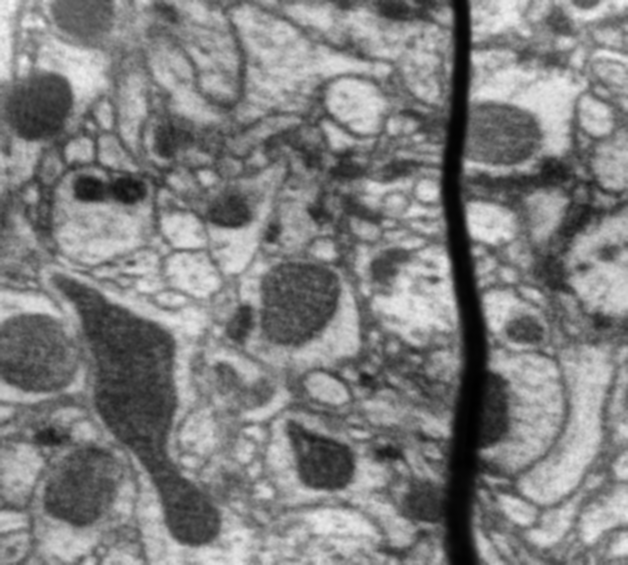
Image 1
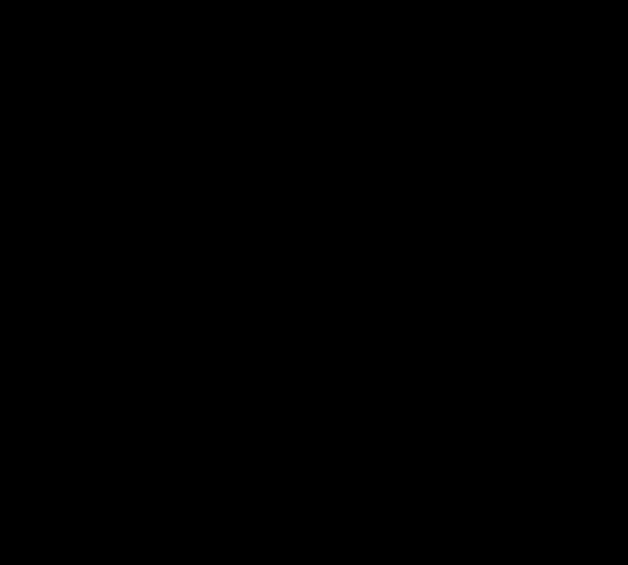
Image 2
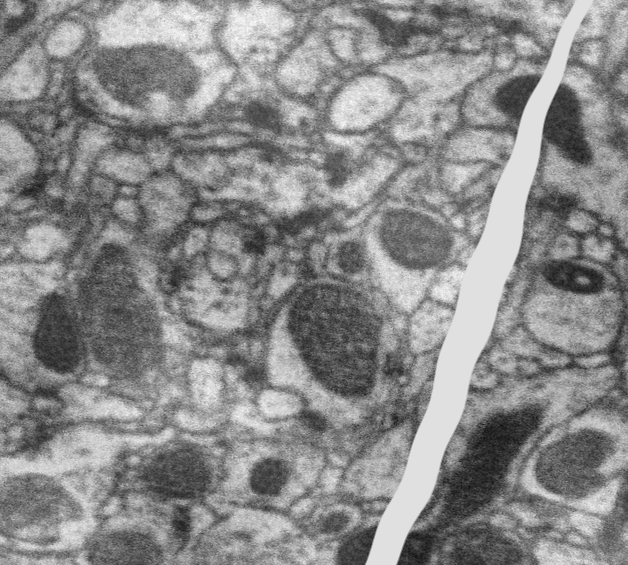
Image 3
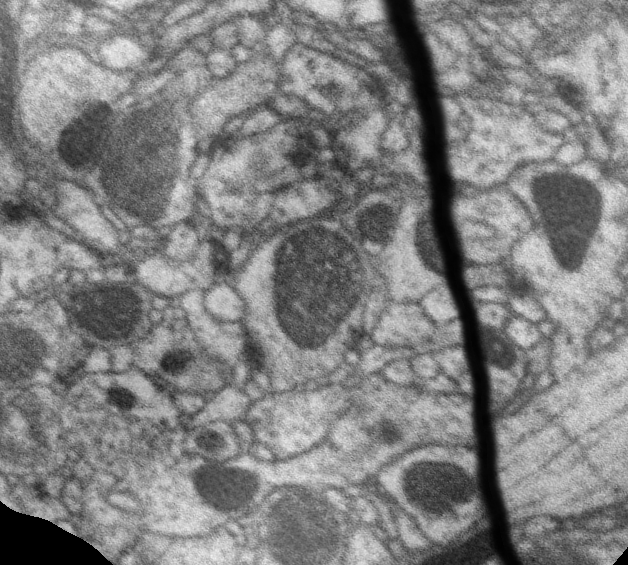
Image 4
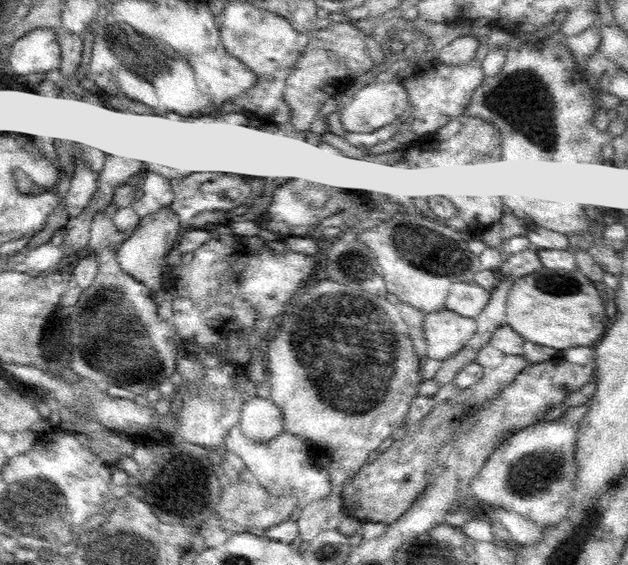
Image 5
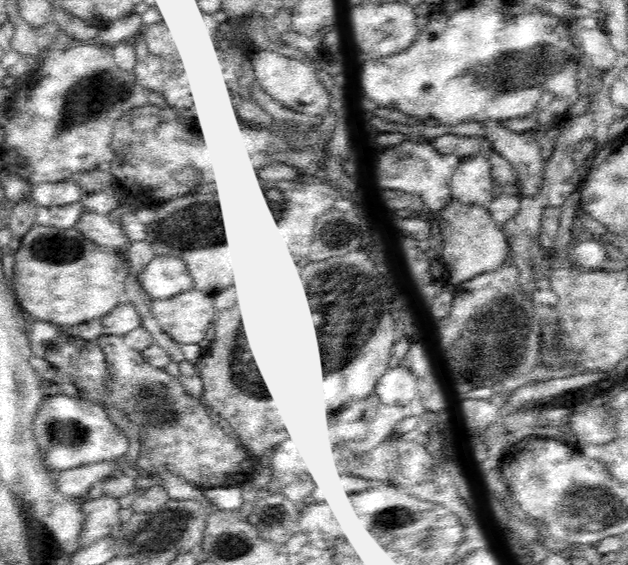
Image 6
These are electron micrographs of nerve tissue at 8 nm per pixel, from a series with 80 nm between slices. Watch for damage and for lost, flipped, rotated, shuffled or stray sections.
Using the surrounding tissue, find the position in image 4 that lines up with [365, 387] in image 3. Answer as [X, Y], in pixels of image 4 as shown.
[314, 339]

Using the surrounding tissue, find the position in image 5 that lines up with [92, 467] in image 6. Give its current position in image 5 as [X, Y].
[500, 508]

